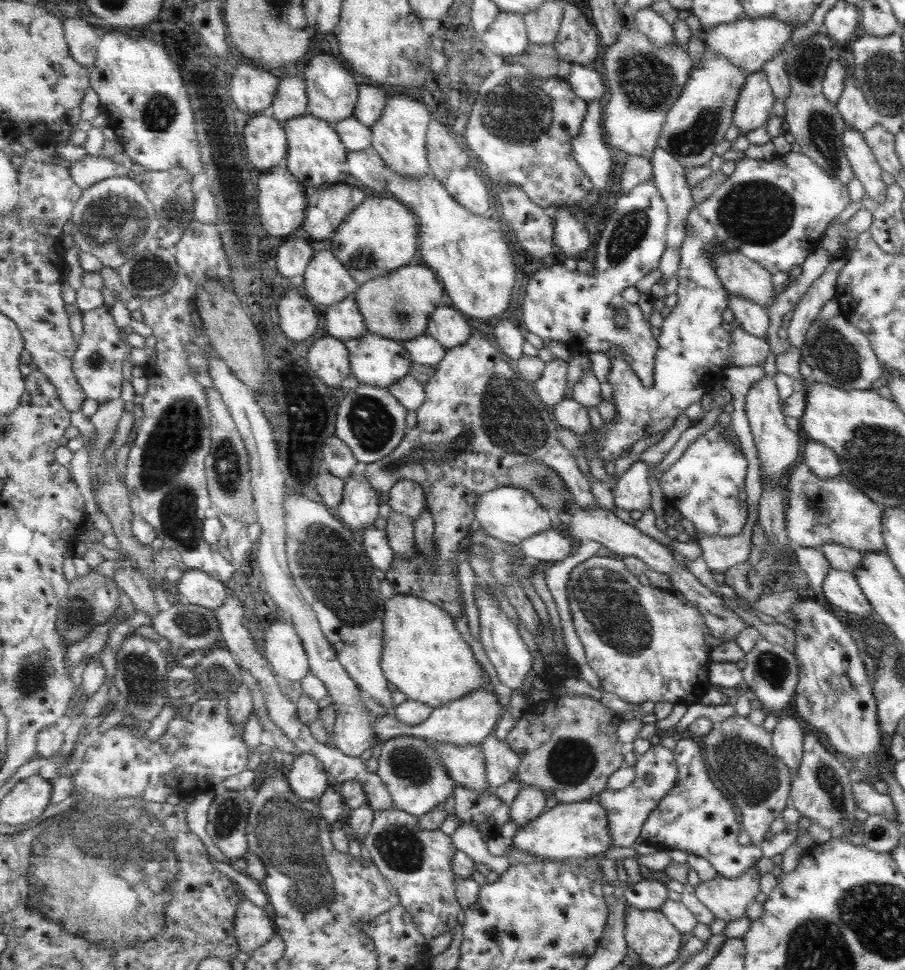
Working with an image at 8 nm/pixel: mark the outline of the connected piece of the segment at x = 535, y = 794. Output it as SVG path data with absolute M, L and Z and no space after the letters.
M527 785L512 802L510 815L518 827L527 826L547 810L547 796L538 786Z

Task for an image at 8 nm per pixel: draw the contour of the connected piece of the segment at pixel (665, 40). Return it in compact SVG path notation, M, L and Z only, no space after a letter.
M643 8L635 16L635 27L643 32L657 48L665 48L671 44L677 44L674 26L671 26L663 16L655 10Z

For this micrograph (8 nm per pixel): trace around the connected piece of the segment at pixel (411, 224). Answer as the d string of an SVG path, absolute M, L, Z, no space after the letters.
M387 195L387 198L367 198L360 204L338 227L331 240L331 251L339 257L351 276L355 277L360 285L369 283L377 277L382 277L401 267L411 265L411 260L420 250L418 217L413 209L403 204L399 199Z

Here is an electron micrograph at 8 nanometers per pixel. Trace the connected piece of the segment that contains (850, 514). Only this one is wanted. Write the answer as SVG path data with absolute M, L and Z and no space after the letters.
M795 463L787 476L787 500L784 508L784 532L791 545L819 548L823 544L839 544L861 554L885 554L881 537L883 508L866 498L857 488L839 476L821 480L803 464Z

